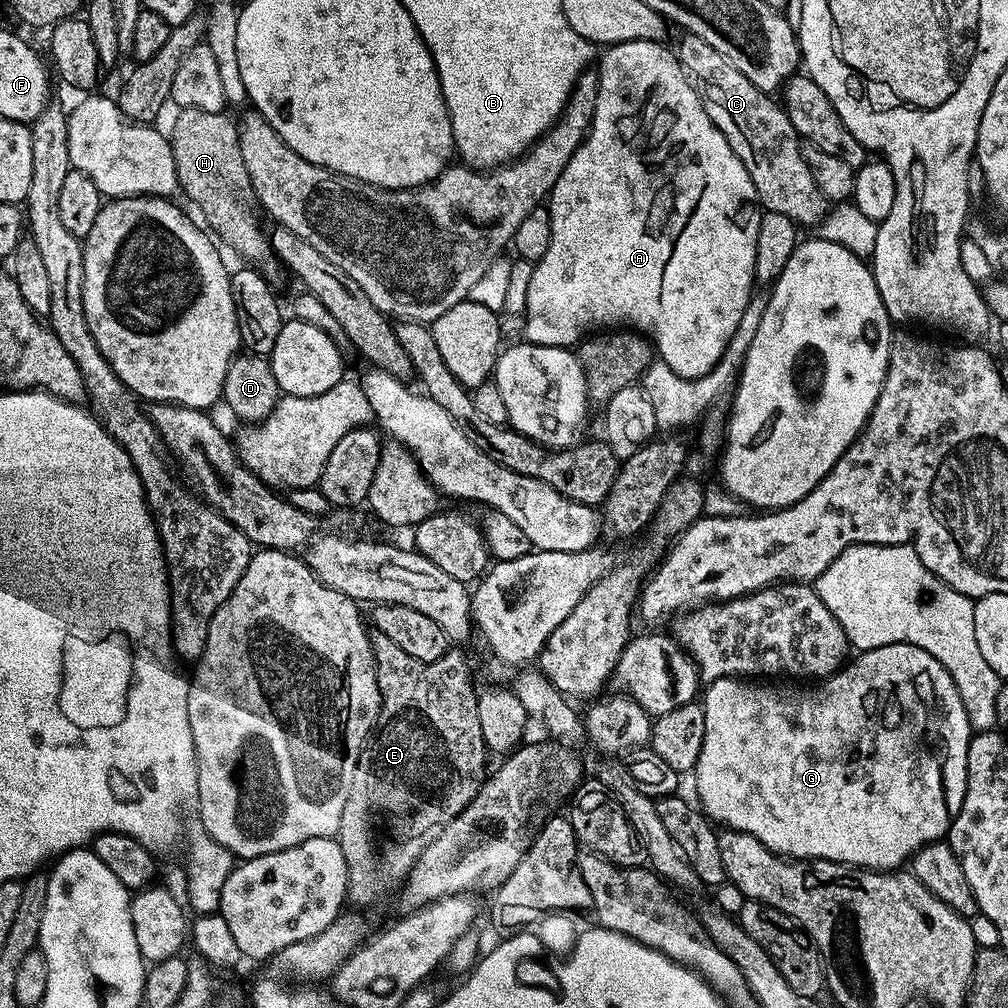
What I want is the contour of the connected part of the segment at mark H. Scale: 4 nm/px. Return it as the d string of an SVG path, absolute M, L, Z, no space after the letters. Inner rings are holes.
M186 108L177 111L175 114L177 116L176 121L172 124L172 132L170 131L170 143L172 145L174 162L176 163L180 192L183 195L188 195L204 211L204 216L208 219L209 224L207 224L207 227L215 233L218 240L218 235L220 235L221 241L219 240L219 243L225 249L227 249L226 247L233 248L244 259L241 261L251 262L253 265L260 266L264 259L273 255L272 245L269 233L260 229L260 220L252 213L252 204L254 208L252 183L246 174L246 166L242 162L240 143L238 142L239 129L237 121L233 117L231 120L227 111L211 112L210 110Z

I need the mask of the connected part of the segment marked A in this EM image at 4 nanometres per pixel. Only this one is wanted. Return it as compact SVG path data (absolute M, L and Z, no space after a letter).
M626 41L609 44L603 49L604 57L598 65L598 106L594 106L592 127L570 162L566 162L566 170L562 170L546 201L552 223L550 250L535 261L533 268L536 269L528 276L528 289L524 292L524 308L528 313L524 316L523 339L538 346L571 349L589 334L601 330L635 330L650 338L659 359L670 366L674 374L696 380L720 363L734 330L738 330L738 322L742 322L742 314L746 314L756 284L754 254L762 209L756 198L754 182L750 174L746 174L746 166L742 166L738 154L730 150L730 142L726 142L722 130L710 122L710 114L706 114L675 51L664 47L658 41Z

